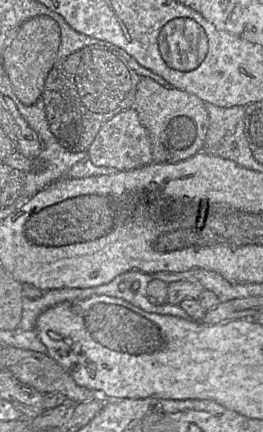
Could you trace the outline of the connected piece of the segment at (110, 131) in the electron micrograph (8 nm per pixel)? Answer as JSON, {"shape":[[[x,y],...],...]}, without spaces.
{"shape":[[[132,108],[117,114],[101,126],[87,150],[87,158],[94,166],[114,168],[119,172],[133,170],[152,163],[148,133]]]}

